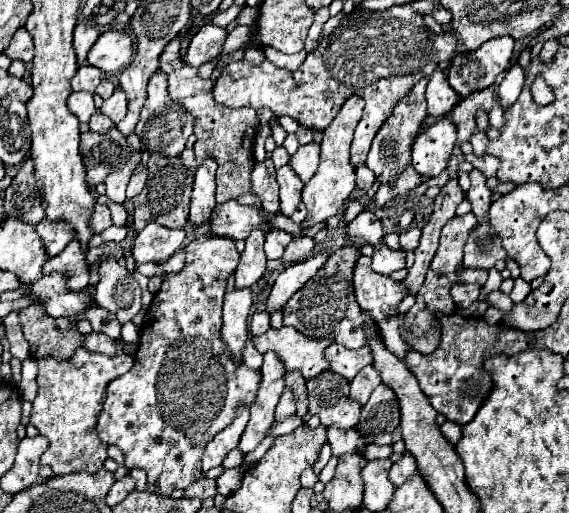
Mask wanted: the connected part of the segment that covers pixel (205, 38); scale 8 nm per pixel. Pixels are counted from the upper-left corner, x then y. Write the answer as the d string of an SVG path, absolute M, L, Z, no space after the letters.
M206 23L192 37L188 51L186 51L186 57L184 57L184 63L188 63L190 67L200 67L202 63L216 59L222 51L224 41L226 41L226 31L222 27Z

